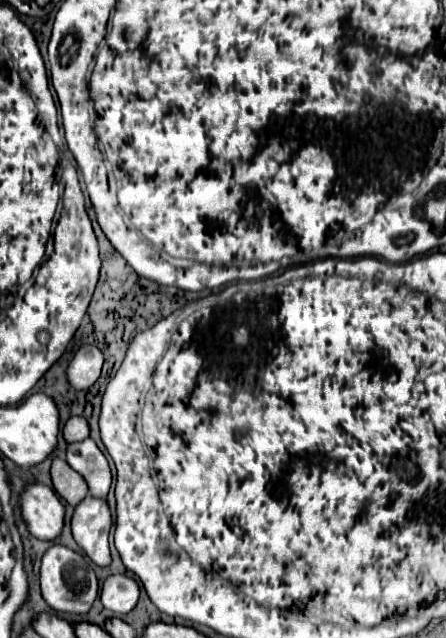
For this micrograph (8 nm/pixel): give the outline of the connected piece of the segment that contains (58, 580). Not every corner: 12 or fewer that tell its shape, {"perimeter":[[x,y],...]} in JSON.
{"perimeter":[[64,545],[42,555],[42,597],[54,611],[86,613],[98,579]]}

